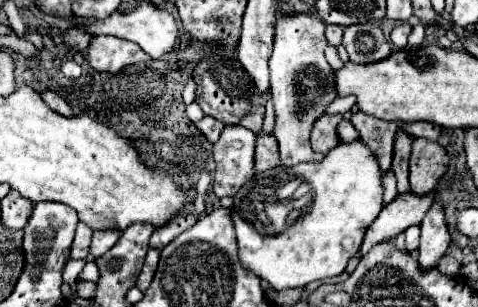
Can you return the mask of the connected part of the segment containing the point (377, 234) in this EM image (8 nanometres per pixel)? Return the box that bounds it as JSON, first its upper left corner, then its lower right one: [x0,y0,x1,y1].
[358,191,438,255]

